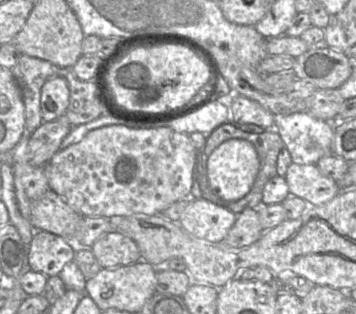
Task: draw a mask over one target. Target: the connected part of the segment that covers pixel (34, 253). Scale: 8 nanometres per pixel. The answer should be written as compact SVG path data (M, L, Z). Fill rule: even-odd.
M34 231L28 252L31 271L45 276L58 275L74 258L76 245L71 240L47 231Z

